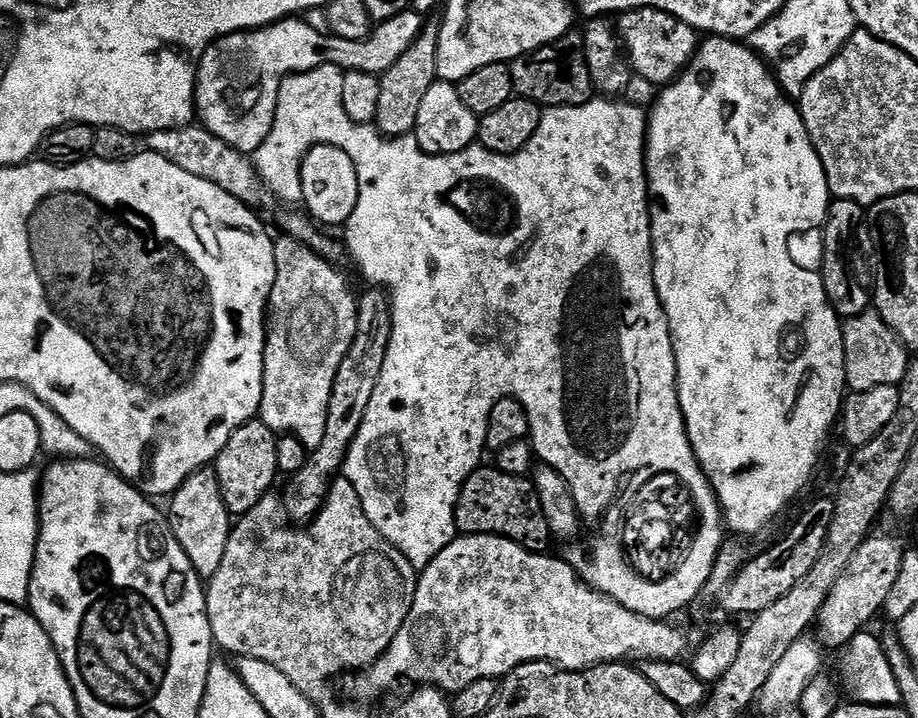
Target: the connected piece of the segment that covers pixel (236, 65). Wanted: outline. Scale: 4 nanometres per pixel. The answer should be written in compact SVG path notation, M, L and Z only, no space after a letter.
M405 10L394 14L394 18L377 23L366 38L351 40L350 38L338 38L331 34L319 32L312 24L307 24L304 18L289 18L268 24L265 28L254 28L250 32L235 32L229 36L222 36L219 40L213 40L205 50L204 55L198 61L196 69L196 112L198 120L203 127L210 130L222 142L238 149L245 154L254 154L262 142L270 134L274 126L274 114L276 103L280 93L280 83L285 76L291 76L297 72L309 72L323 64L333 64L341 70L353 72L369 72L380 76L388 70L406 50L410 50L412 43L425 31L424 20L419 16L419 11Z

